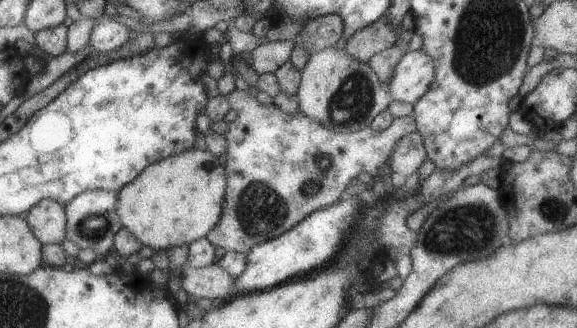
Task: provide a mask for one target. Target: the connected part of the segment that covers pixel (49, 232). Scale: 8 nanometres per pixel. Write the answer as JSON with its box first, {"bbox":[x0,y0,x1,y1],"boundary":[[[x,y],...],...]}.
{"bbox":[24,199,66,245],"boundary":[[[43,199],[24,216],[42,245],[61,244],[66,240],[66,208],[56,200]]]}

